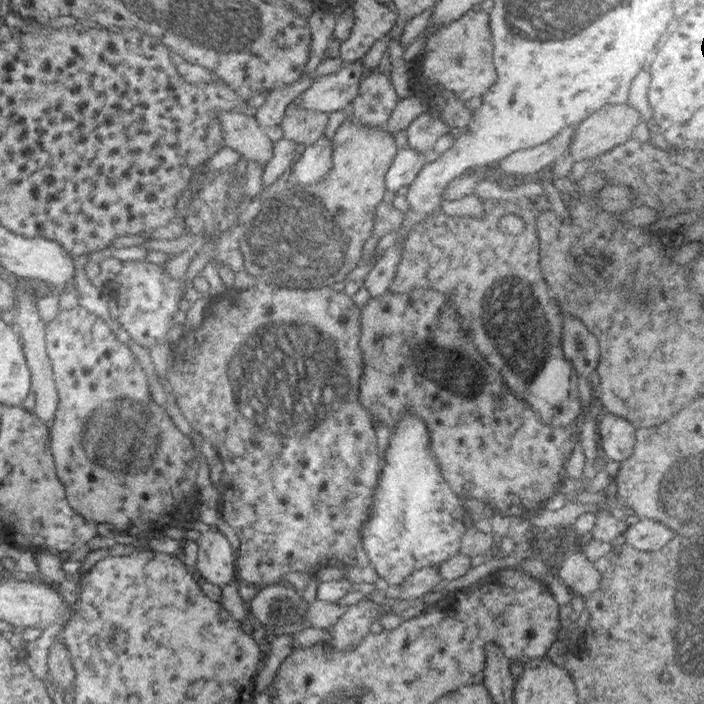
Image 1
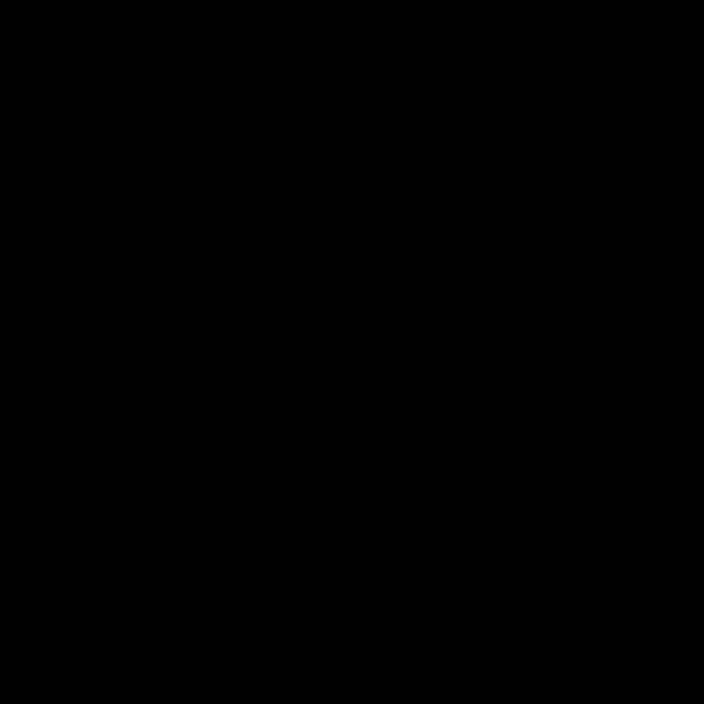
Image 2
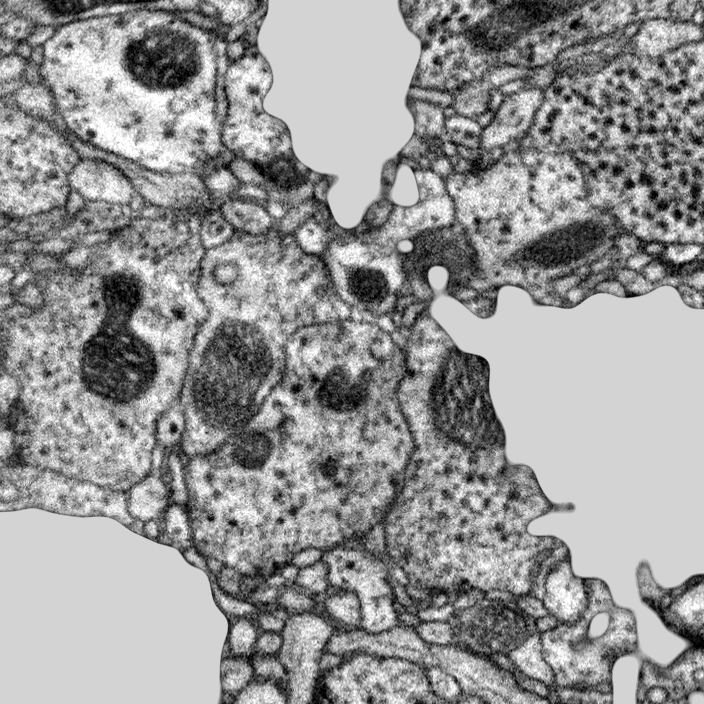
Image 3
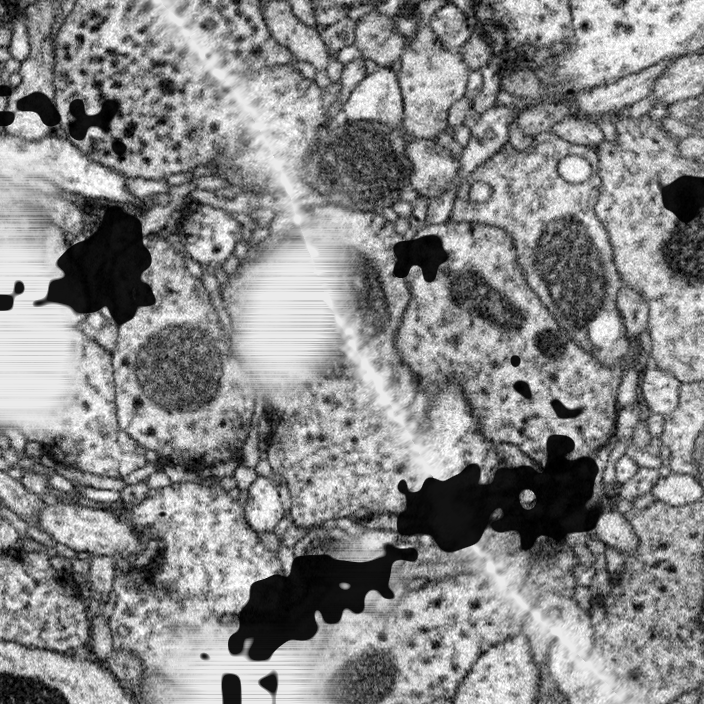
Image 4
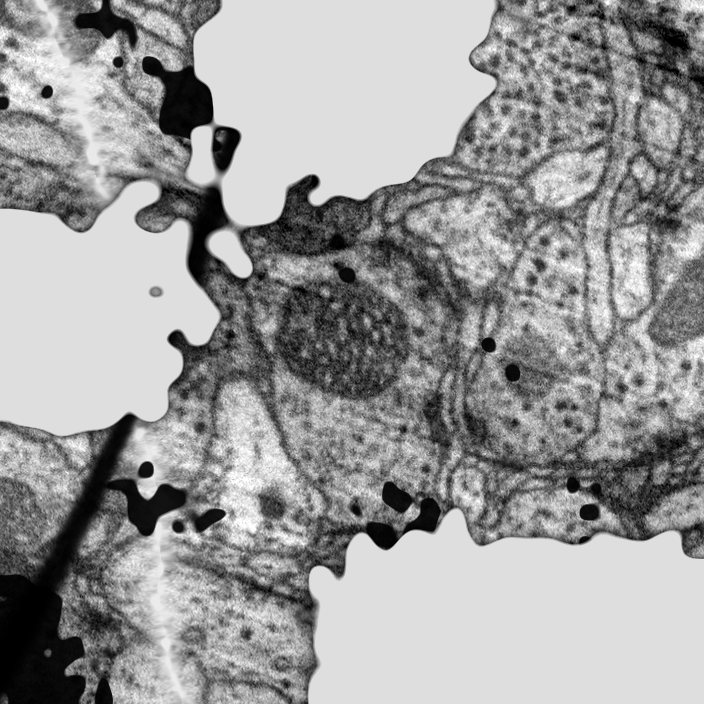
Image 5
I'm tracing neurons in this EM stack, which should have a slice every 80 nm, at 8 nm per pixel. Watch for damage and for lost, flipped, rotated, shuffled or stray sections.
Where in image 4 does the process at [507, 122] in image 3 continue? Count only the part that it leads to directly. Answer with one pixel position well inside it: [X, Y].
[301, 39]

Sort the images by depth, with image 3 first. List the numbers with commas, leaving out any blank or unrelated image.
3, 4, 1, 5

